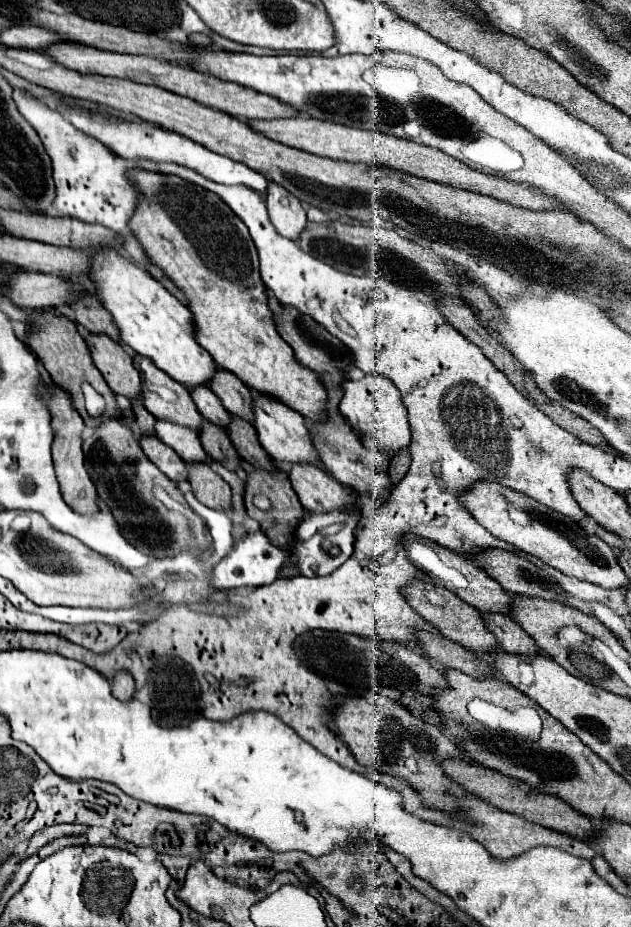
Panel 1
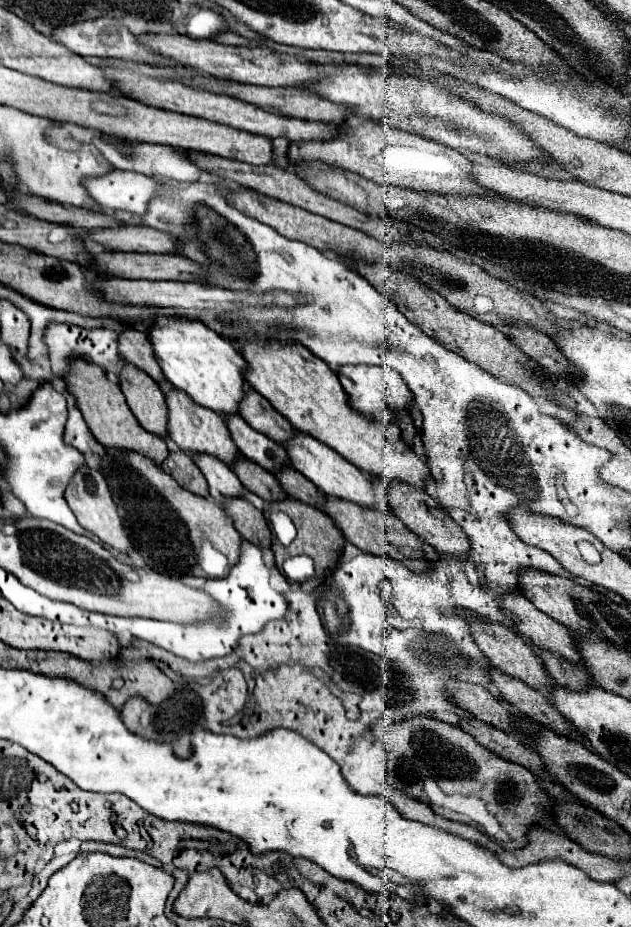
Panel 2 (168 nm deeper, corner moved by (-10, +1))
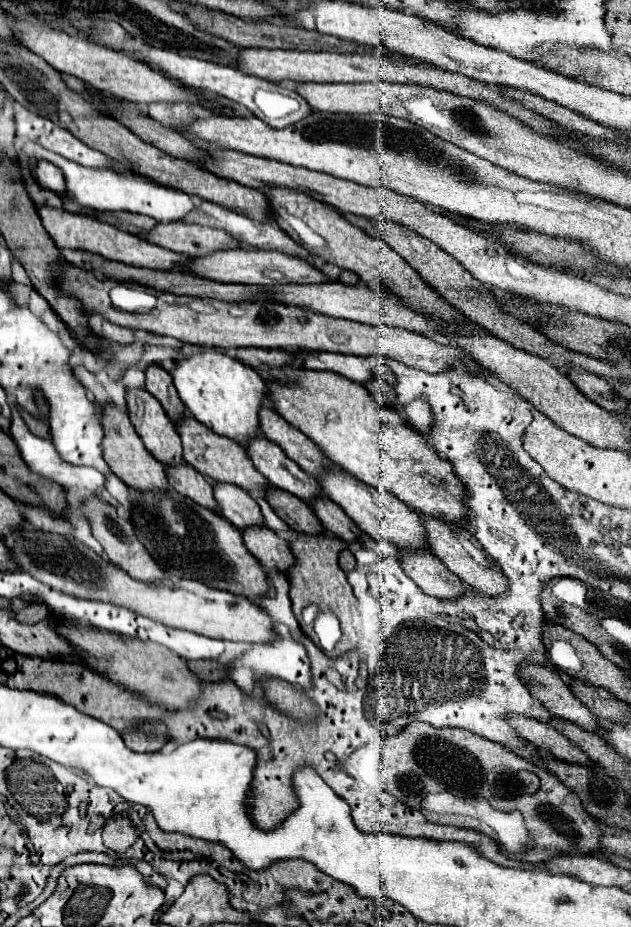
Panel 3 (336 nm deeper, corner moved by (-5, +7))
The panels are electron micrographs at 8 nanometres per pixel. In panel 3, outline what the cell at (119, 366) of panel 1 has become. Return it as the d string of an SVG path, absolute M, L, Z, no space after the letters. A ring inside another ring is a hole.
M131 388L127 390L127 406L135 432L141 436L149 454L163 466L183 464L181 438L161 410L161 404L147 390Z

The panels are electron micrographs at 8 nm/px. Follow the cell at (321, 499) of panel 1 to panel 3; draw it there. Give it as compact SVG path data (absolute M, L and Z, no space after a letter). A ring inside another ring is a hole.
M401 550L401 564L405 574L429 596L439 600L459 600L467 592L467 584L451 574L431 552Z

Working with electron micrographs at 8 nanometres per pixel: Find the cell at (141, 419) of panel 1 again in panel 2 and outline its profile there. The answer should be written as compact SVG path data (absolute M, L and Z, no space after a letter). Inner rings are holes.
M80 356L70 358L68 362L68 374L64 376L64 382L68 386L68 392L74 396L90 432L94 438L104 446L116 446L116 448L130 448L134 452L142 452L150 456L156 464L162 464L162 460L168 456L168 448L162 436L150 434L144 430L128 407L124 394L120 392L120 386L108 378L108 374L98 366L92 364Z

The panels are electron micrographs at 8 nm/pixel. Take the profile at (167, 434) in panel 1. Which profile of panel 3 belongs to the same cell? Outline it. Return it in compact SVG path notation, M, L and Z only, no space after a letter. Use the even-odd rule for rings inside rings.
M215 486L215 500L221 506L221 516L225 516L237 530L243 532L251 526L265 526L259 504L243 490L237 490L237 486Z

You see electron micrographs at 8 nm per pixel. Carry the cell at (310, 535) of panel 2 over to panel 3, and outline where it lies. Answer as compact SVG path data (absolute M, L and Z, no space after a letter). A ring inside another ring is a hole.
M293 534L291 550L295 554L295 566L289 570L289 582L291 582L291 602L297 622L301 622L301 612L309 604L317 604L321 610L329 608L341 624L341 640L335 646L335 650L329 654L329 658L339 658L351 650L357 650L361 644L361 626L359 626L359 610L357 610L357 598L353 596L353 590L345 578L345 572L339 568L339 552L347 548L349 544L331 536L331 534L319 534L319 536L305 536L305 534Z

